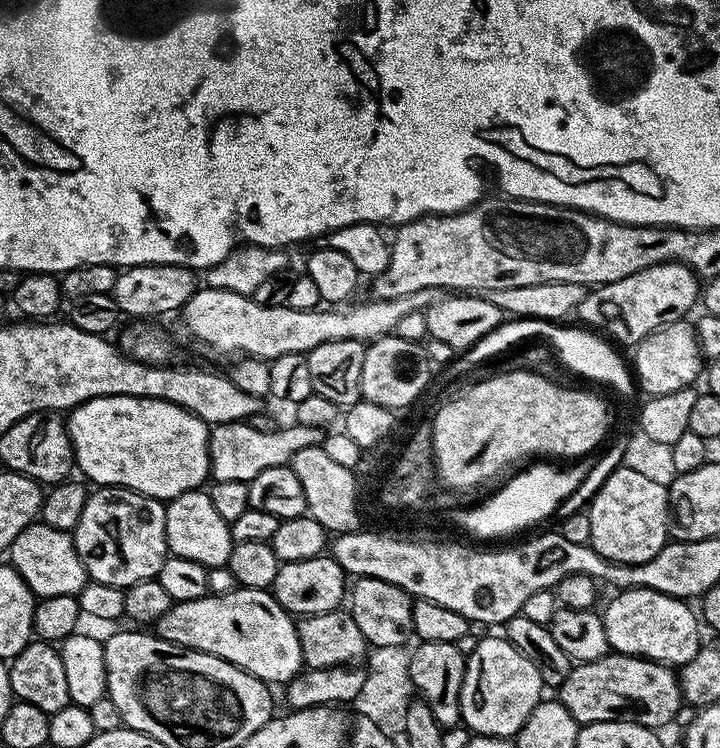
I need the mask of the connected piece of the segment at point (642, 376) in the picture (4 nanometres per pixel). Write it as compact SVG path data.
M687 319L683 320L675 320L673 324L667 324L666 326L662 326L657 332L650 333L646 338L642 338L640 343L635 345L634 352L636 352L636 357L633 360L630 360L631 367L634 369L634 380L638 385L639 391L640 388L644 391L643 395L645 397L657 396L658 394L674 394L674 390L682 390L683 388L691 388L697 382L696 379L701 379L702 376L702 366L700 370L700 363L702 363L702 357L700 355L700 340L696 337L696 329L693 327L691 323L689 323Z

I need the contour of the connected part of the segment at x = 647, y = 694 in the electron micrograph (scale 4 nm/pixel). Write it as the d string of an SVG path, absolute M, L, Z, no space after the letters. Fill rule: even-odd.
M612 652L594 662L577 663L566 674L566 682L558 690L558 699L576 719L577 724L625 720L660 730L682 709L680 677L669 665L641 656L623 656Z

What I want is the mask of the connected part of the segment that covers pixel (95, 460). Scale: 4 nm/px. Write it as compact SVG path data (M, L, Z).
M103 396L102 398L88 400L85 404L80 404L77 408L71 409L71 411L67 413L66 423L68 433L72 439L72 454L75 467L79 469L79 471L81 468L81 470L93 480L93 485L96 486L128 488L131 492L141 492L143 496L152 496L156 500L167 502L183 492L197 491L197 489L203 485L200 483L206 478L208 480L212 471L211 454L209 452L210 425L202 418L198 418L194 414L187 412L182 406L174 406L170 402L162 402L154 398L134 398L133 396Z

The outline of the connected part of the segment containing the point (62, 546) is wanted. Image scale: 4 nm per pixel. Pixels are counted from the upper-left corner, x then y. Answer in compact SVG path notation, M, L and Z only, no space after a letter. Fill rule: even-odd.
M43 522L29 524L26 530L18 534L18 538L14 538L10 563L18 570L18 574L22 574L26 586L30 586L32 595L37 598L58 594L76 596L89 583L88 571L82 566L82 558L78 558L73 533L63 532Z

